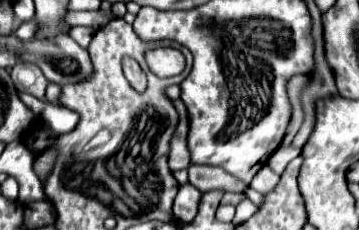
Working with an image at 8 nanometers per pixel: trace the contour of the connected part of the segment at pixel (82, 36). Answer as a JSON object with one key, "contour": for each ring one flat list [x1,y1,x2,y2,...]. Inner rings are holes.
{"contour":[[83,26,73,28,73,30,69,32,69,36,71,36,75,42,79,42,83,48,87,48,89,42,91,42,91,38,93,38,93,34,89,32,89,28,83,28]]}

